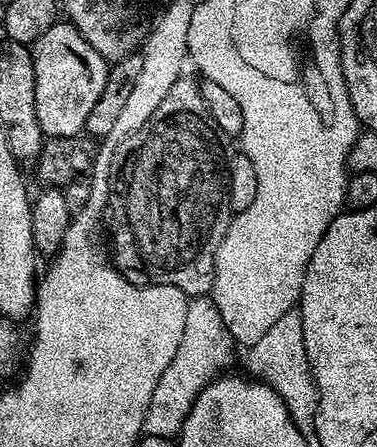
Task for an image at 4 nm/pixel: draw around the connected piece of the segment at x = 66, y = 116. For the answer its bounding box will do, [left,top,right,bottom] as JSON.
[31,21,109,139]

